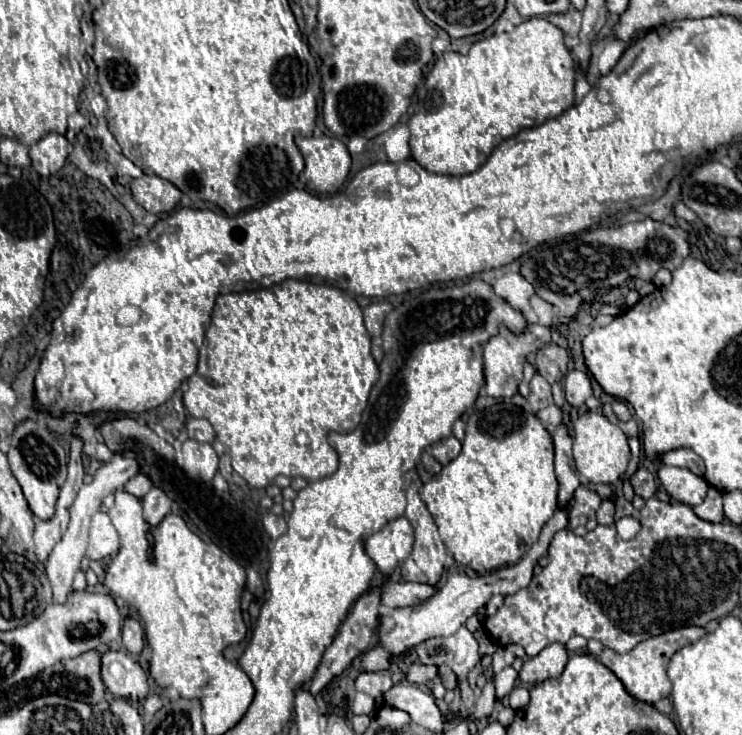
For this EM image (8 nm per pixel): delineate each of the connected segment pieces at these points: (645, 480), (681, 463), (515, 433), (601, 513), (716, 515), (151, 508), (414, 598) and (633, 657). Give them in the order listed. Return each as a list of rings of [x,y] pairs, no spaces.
[[[638,467],[638,469],[636,469],[636,473],[630,477],[630,485],[632,485],[634,493],[640,495],[642,499],[650,499],[650,497],[654,497],[654,493],[656,493],[656,479],[654,479],[654,475],[652,475],[648,469],[644,469],[644,467]]]
[[[676,449],[664,455],[664,463],[672,467],[684,467],[690,469],[694,475],[704,477],[704,461],[690,449]]]
[[[498,403],[498,405],[492,405],[488,409],[482,409],[482,411],[474,411],[470,417],[468,417],[468,423],[466,423],[466,439],[462,441],[462,451],[460,455],[450,461],[448,465],[442,467],[440,475],[434,477],[432,481],[424,483],[422,489],[420,489],[420,499],[426,503],[428,511],[432,513],[434,517],[434,523],[438,527],[438,533],[440,533],[440,539],[444,541],[446,549],[450,551],[450,555],[454,559],[460,559],[458,563],[464,565],[464,567],[472,567],[476,573],[484,575],[484,573],[492,573],[504,565],[514,565],[518,563],[526,553],[528,553],[528,547],[532,547],[532,543],[536,543],[538,535],[540,535],[540,529],[544,527],[544,523],[554,515],[554,511],[558,509],[558,503],[556,503],[556,495],[558,495],[558,481],[556,481],[556,473],[554,473],[554,445],[552,445],[552,439],[548,435],[548,431],[544,429],[544,425],[540,423],[540,419],[534,415],[534,413],[526,413],[524,409],[512,405],[512,403]]]
[[[604,499],[602,507],[596,513],[596,521],[598,521],[598,525],[610,525],[614,521],[614,503],[612,501]]]
[[[714,487],[708,489],[708,495],[704,499],[704,503],[694,507],[694,513],[710,523],[722,523],[724,521],[724,511],[722,511],[722,493]]]
[[[152,487],[148,491],[148,495],[144,495],[142,499],[142,515],[144,521],[154,529],[160,525],[160,521],[170,513],[170,505],[172,499],[158,487]]]
[[[388,581],[380,589],[380,605],[386,607],[410,607],[428,599],[436,587],[424,583],[394,583]]]
[[[682,627],[682,629],[674,629],[674,631],[668,631],[668,633],[662,633],[658,637],[650,637],[646,641],[638,643],[626,655],[618,655],[618,653],[614,653],[610,649],[604,649],[598,659],[600,659],[600,663],[604,663],[604,667],[608,667],[624,683],[626,691],[636,701],[654,705],[656,701],[668,697],[670,691],[672,691],[670,679],[666,675],[666,667],[668,667],[668,661],[672,659],[672,655],[676,651],[680,651],[680,647],[686,647],[688,643],[696,643],[696,639],[700,639],[704,635],[706,635],[706,631],[702,627]]]

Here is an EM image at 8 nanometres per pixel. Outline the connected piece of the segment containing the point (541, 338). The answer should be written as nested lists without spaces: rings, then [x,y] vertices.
[[[528,325],[526,333],[514,335],[506,327],[500,327],[500,333],[492,337],[484,345],[484,373],[486,373],[486,393],[490,397],[514,397],[518,393],[518,385],[522,381],[522,369],[526,355],[532,351],[538,351],[544,345],[550,345],[550,329],[542,325]]]

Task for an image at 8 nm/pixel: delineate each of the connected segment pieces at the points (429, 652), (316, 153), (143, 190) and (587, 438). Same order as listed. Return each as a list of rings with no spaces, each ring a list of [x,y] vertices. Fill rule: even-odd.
[[[460,627],[460,631],[450,637],[428,639],[412,651],[424,665],[448,665],[458,679],[462,701],[474,701],[474,693],[468,685],[468,673],[480,663],[482,657],[478,653],[478,643],[474,635],[466,627]]]
[[[296,135],[296,145],[306,161],[306,185],[312,193],[334,195],[350,171],[350,153],[336,137]]]
[[[142,175],[132,181],[132,197],[148,213],[170,213],[178,207],[182,193],[166,179],[156,175]]]
[[[590,411],[580,415],[574,421],[572,453],[574,453],[574,463],[576,463],[580,479],[594,483],[594,485],[616,483],[626,473],[626,465],[628,465],[628,459],[630,459],[628,439],[622,433],[622,429],[618,425],[610,423],[602,413],[590,413]]]

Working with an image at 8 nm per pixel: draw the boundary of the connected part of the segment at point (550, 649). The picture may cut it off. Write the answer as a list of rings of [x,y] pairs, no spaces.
[[[552,643],[546,649],[542,649],[536,657],[530,657],[524,661],[524,667],[520,669],[520,681],[526,685],[540,683],[544,679],[558,677],[560,671],[564,671],[568,663],[568,653],[562,643]]]

